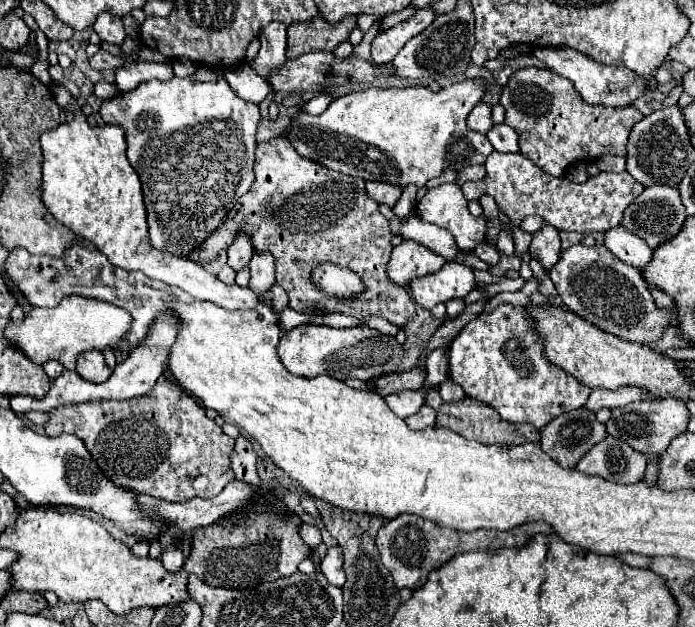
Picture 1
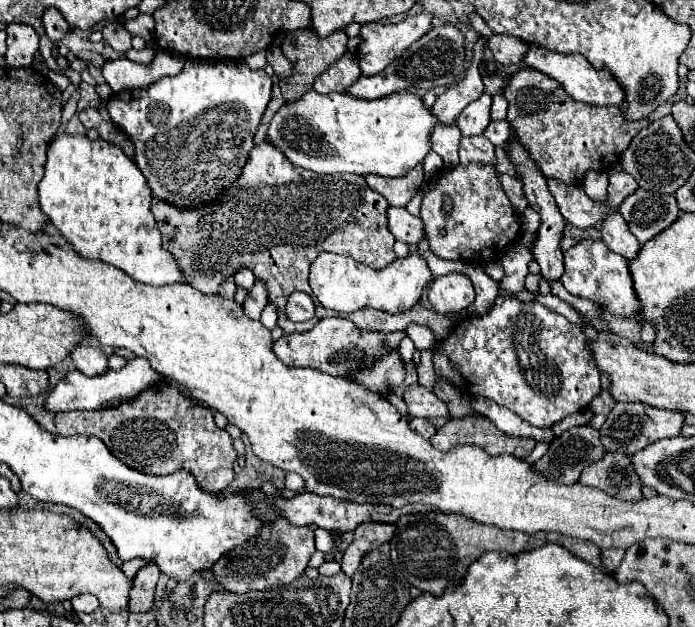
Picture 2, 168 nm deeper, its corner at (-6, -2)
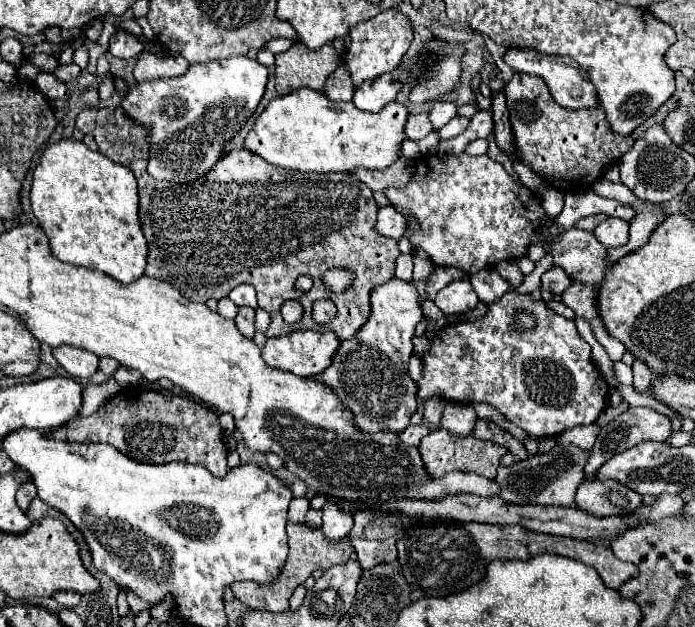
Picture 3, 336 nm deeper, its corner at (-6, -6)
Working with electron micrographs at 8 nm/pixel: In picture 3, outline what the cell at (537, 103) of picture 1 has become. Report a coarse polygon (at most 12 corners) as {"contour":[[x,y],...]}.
{"contour":[[542,79],[504,93],[514,157],[588,191],[634,145],[600,107],[560,107]]}

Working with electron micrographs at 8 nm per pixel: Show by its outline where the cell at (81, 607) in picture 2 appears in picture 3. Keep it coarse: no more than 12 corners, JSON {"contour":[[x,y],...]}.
{"contour":[[58,591],[54,599],[64,607],[80,603],[78,593]]}

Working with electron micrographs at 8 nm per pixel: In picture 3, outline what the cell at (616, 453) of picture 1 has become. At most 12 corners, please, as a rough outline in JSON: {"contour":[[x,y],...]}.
{"contour":[[592,479],[578,487],[576,509],[612,517],[642,497],[622,483]]}

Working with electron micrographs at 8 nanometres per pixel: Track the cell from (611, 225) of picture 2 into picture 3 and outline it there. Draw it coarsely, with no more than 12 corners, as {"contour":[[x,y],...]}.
{"contour":[[608,217],[594,237],[608,249],[628,243],[628,223]]}

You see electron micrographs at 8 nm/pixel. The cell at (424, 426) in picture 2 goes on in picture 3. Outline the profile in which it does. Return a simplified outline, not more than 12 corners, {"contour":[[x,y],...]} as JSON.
{"contour":[[408,425],[400,439],[418,447],[430,433],[428,425]]}

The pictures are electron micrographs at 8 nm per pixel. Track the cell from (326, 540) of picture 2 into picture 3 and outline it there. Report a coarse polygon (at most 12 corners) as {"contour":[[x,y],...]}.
{"contour":[[324,505],[322,529],[330,541],[350,533],[354,523],[350,513]]}

